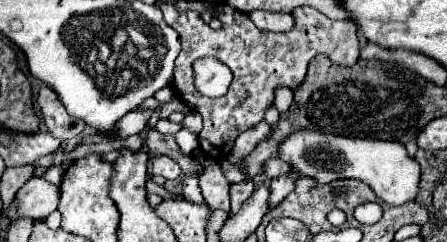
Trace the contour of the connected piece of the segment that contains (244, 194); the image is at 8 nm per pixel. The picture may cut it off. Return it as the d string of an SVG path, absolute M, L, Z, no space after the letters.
M247 179L247 181L243 181L243 183L237 183L237 185L231 185L231 211L229 211L229 215L235 215L237 211L239 211L239 207L251 197L251 193L253 193L253 181L251 179Z

